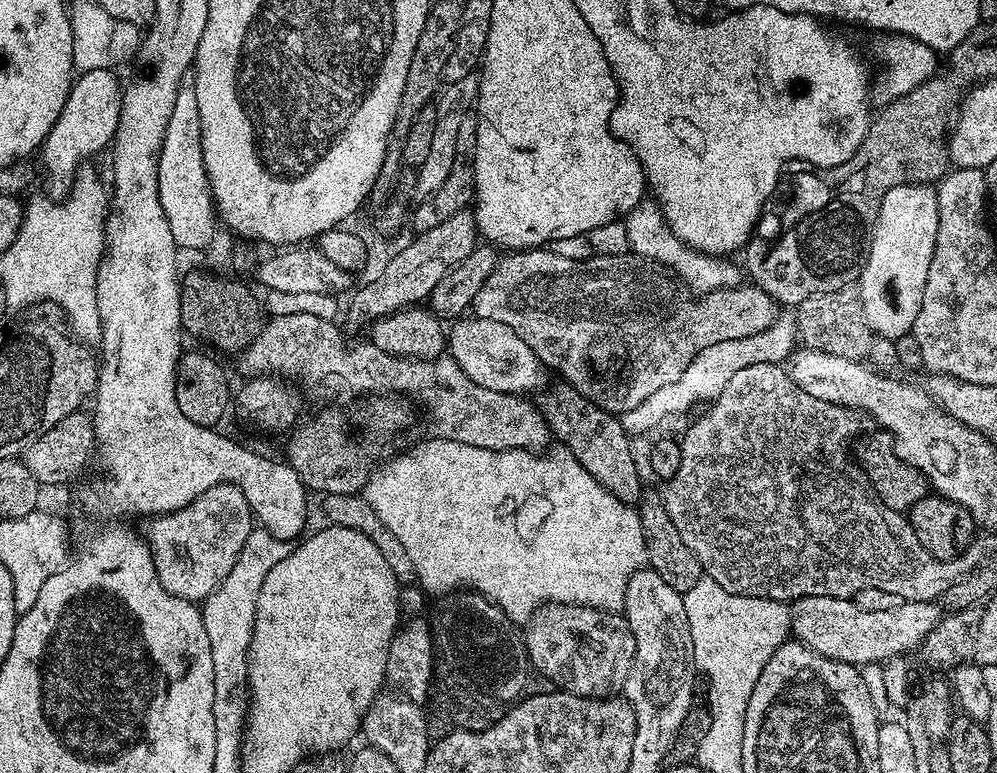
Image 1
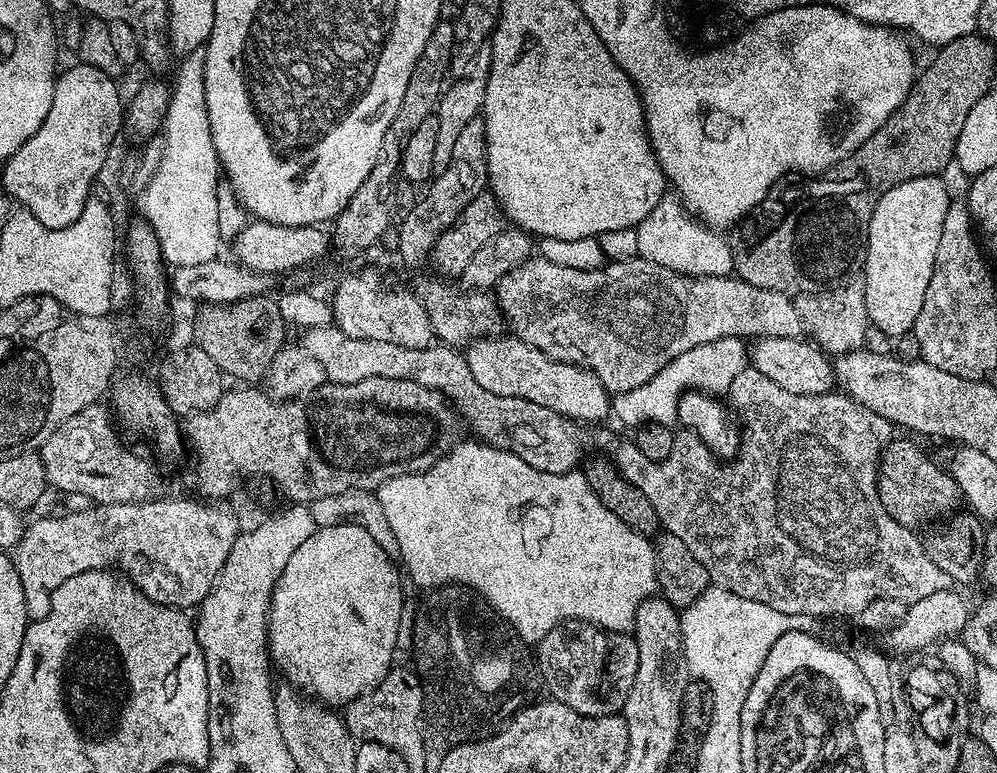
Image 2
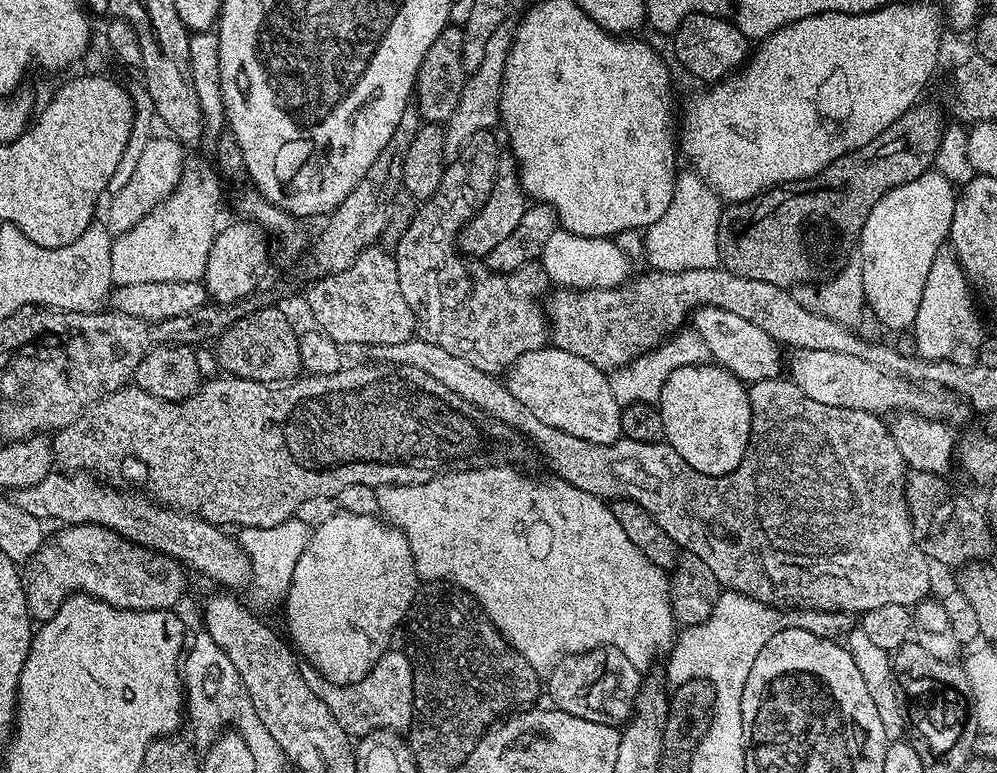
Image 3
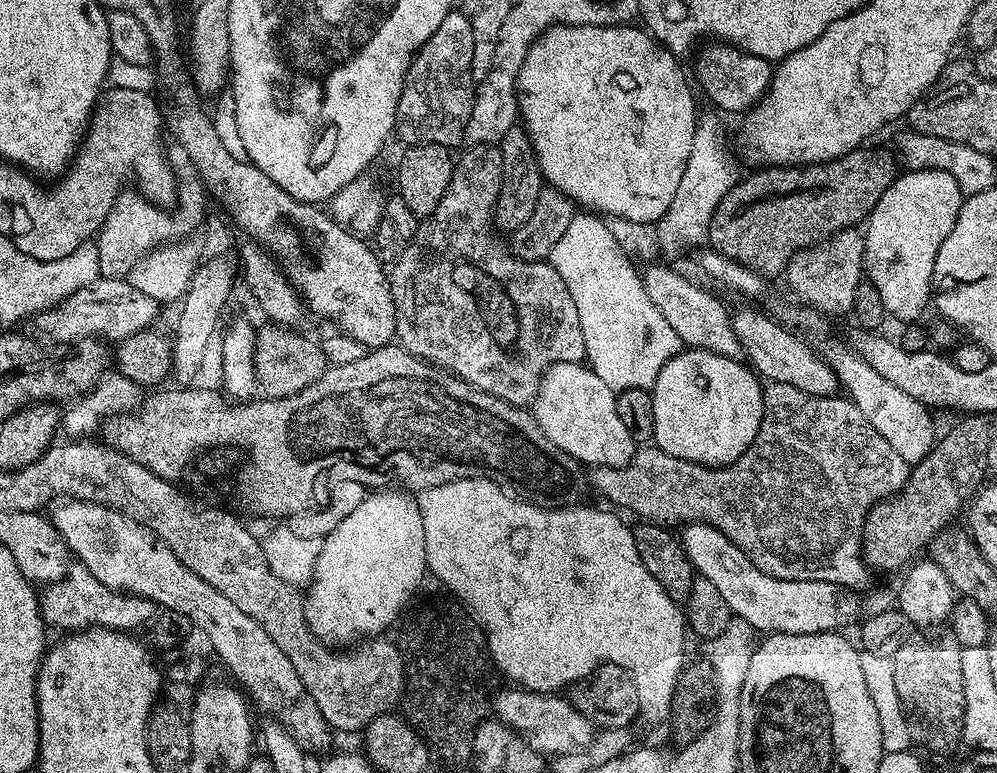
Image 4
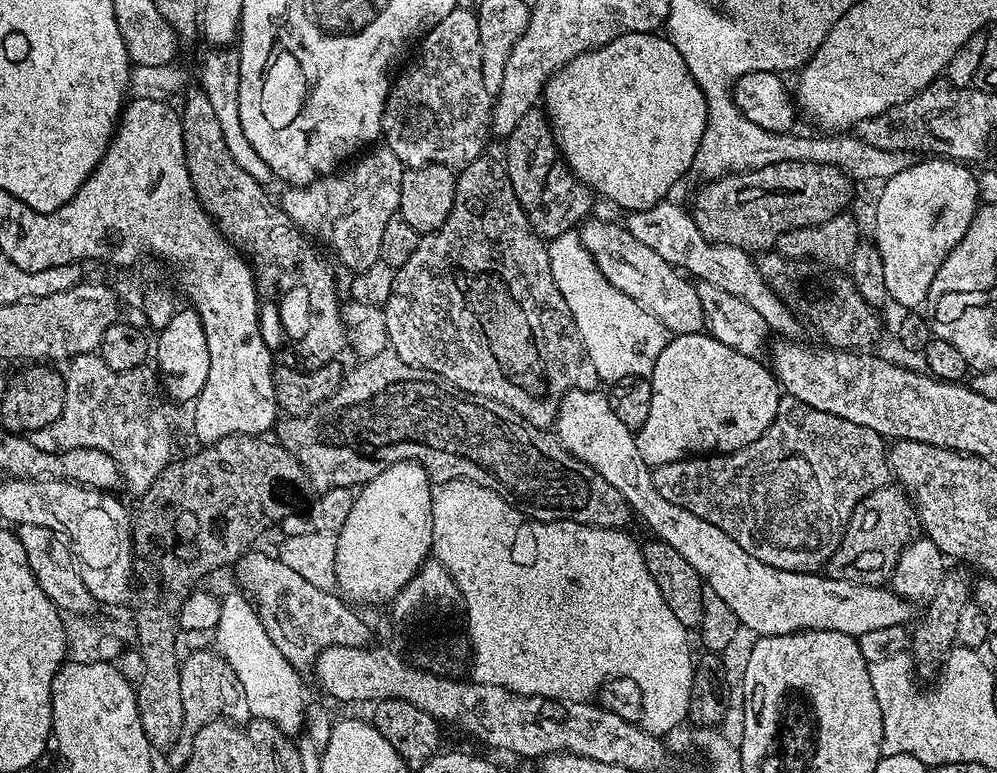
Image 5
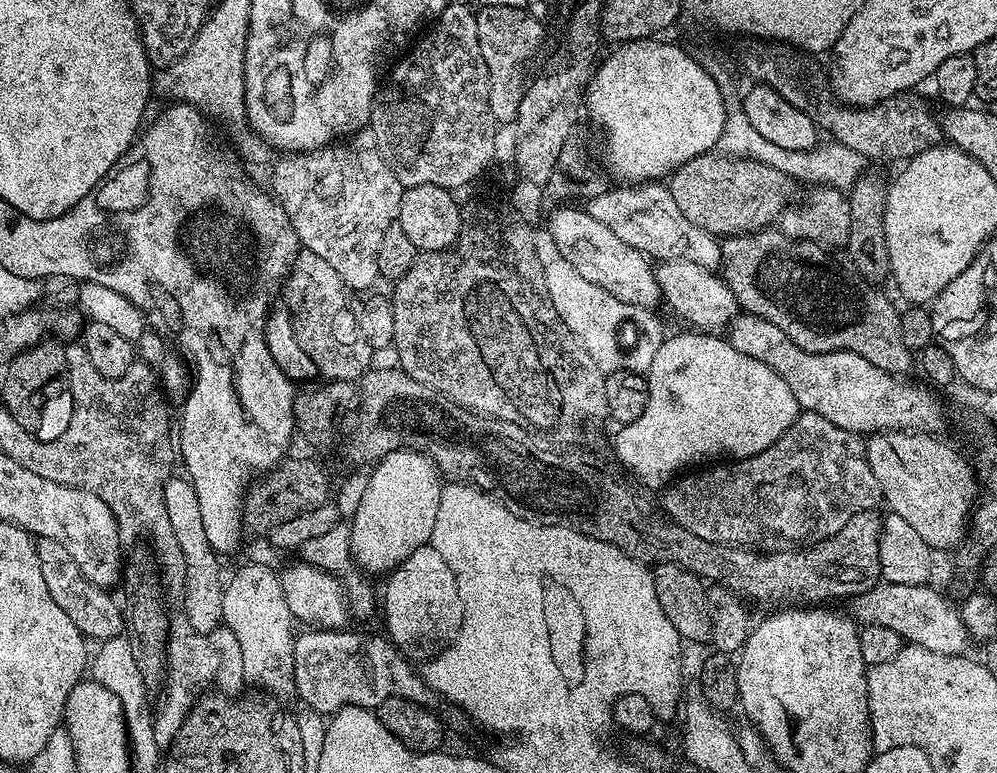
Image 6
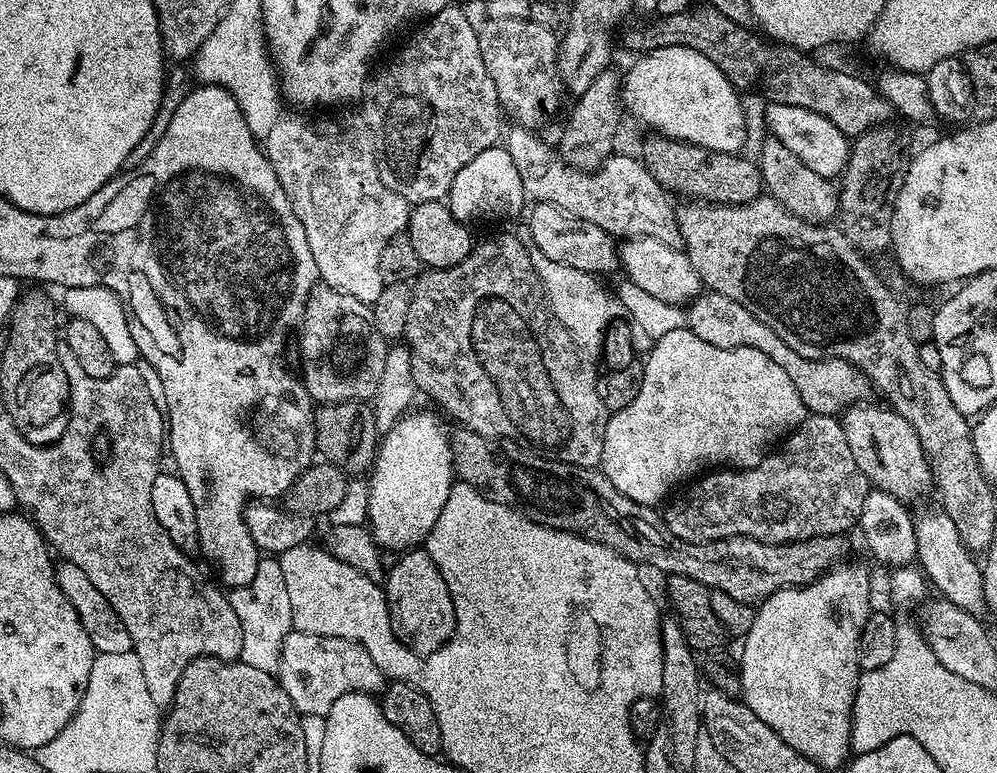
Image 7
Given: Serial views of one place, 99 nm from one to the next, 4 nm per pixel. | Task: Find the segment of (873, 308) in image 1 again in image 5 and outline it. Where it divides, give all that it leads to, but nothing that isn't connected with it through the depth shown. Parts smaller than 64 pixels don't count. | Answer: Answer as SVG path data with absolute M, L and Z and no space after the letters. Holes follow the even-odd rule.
M920 158L917 159L906 170L902 170L898 174L894 174L894 178L883 181L880 197L876 200L876 237L874 243L878 254L882 254L882 267L884 268L886 277L886 290L888 291L889 301L894 305L901 304L902 307L908 308L904 310L916 310L921 303L922 305L928 299L928 291L934 282L934 274L938 274L938 266L942 266L944 259L948 257L950 252L958 246L958 242L962 242L962 238L966 234L966 230L970 226L973 218L976 216L976 210L981 203L980 186L977 177L972 176L971 167L965 166L963 163L950 160L947 158Z

